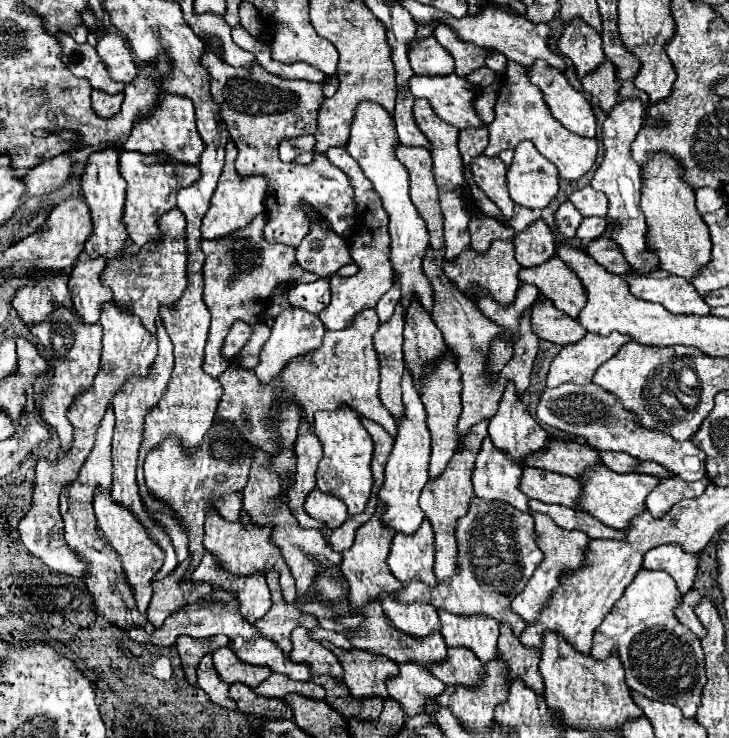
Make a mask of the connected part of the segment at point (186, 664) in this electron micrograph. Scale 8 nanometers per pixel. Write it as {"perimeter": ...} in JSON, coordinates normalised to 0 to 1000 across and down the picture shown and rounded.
{"perimeter":[[[296,859],[296,862],[288,862],[288,864],[247,862],[241,867],[241,878],[244,878],[244,886],[250,892],[250,905],[252,905],[252,913],[255,913],[261,927],[269,924],[269,905],[272,905],[274,892],[285,883],[294,883],[305,875],[313,875],[313,870],[316,867],[307,859]]]}

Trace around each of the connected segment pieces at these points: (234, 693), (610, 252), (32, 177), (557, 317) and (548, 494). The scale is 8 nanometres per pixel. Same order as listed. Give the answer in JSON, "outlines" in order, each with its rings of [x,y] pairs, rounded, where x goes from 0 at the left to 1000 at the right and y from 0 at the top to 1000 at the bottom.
{"outlines":[[[[324,924],[316,930],[316,943],[326,954],[326,962],[359,973],[387,973],[398,976],[401,973],[401,959],[390,951],[390,946],[362,946],[348,940],[346,932],[340,932],[332,924]]],[[[823,320],[823,322],[812,325],[812,328],[807,328],[801,339],[820,358],[826,358],[834,369],[842,369],[842,371],[859,371],[861,369],[861,358],[859,358],[856,347],[850,344],[850,336],[834,320]]],[[[82,209],[41,228],[30,238],[30,247],[36,249],[38,263],[58,266],[85,255],[96,241],[99,241],[99,214],[93,214],[93,209]]],[[[743,401],[730,412],[727,439],[738,458],[771,469],[793,463],[804,453],[804,447],[790,434],[763,420],[760,412],[752,404],[743,407]]],[[[727,631],[716,634],[713,664],[724,675],[733,675],[749,683],[774,683],[785,688],[790,688],[787,680],[796,669],[796,659],[787,648],[763,642],[763,640],[746,640]]]]}

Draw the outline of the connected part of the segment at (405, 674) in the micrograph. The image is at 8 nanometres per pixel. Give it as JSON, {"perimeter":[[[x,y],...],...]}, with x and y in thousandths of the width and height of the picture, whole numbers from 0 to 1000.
{"perimeter":[[[565,897],[546,900],[546,908],[549,908],[546,916],[532,919],[529,935],[538,946],[543,946],[551,954],[560,970],[576,967],[587,946],[598,946],[601,940],[609,938],[609,924],[595,919],[573,900]]]}

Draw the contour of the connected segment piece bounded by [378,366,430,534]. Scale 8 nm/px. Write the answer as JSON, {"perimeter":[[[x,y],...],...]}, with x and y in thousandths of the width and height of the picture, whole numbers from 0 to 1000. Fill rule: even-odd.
{"perimeter":[[[560,496],[551,507],[551,547],[554,547],[554,564],[546,569],[546,591],[540,599],[540,607],[532,618],[529,637],[527,637],[527,659],[519,669],[524,680],[532,683],[532,694],[527,696],[527,707],[540,715],[543,721],[568,724],[582,705],[582,694],[573,686],[573,672],[587,653],[587,623],[590,623],[590,585],[584,580],[584,556],[582,547],[568,526],[565,507]]]}

